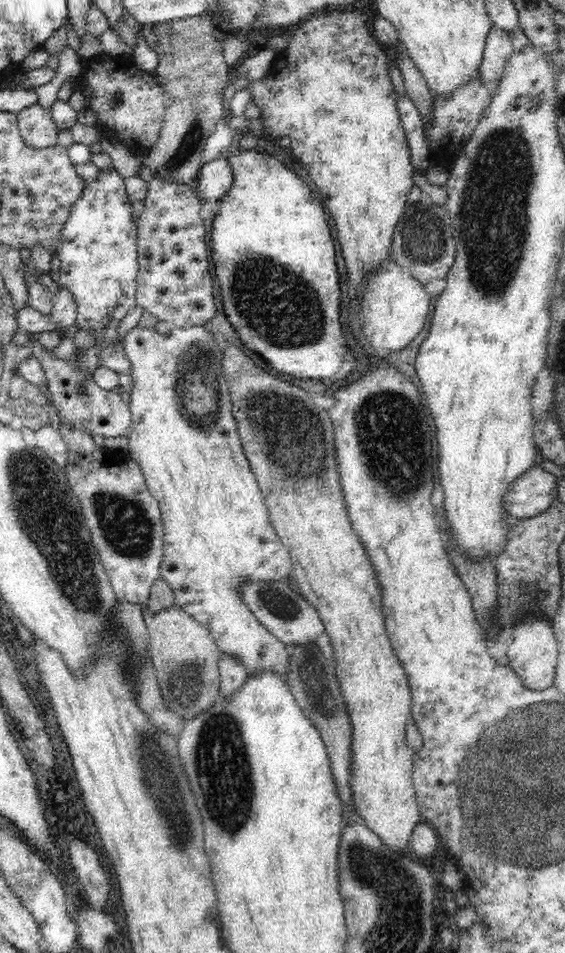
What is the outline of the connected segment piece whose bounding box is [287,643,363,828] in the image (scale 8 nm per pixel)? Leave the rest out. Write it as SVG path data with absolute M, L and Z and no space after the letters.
M312 643L309 645L294 645L290 646L289 662L290 672L288 672L288 682L289 688L293 693L294 699L297 701L298 706L302 708L302 713L312 721L312 725L320 732L323 742L326 744L326 751L328 751L328 759L330 759L330 769L332 769L332 775L334 775L334 783L336 783L336 793L340 795L342 803L345 804L345 810L342 818L342 828L344 828L348 823L360 823L363 819L359 819L358 822L350 821L352 820L352 812L354 811L354 804L351 797L350 788L350 765L351 765L351 754L350 745L352 744L352 727L350 724L350 717L346 709L346 703L342 699L342 693L340 693L340 686L338 680L336 679L336 674L334 671L334 666L328 664L326 656L322 653L320 648L312 648Z

